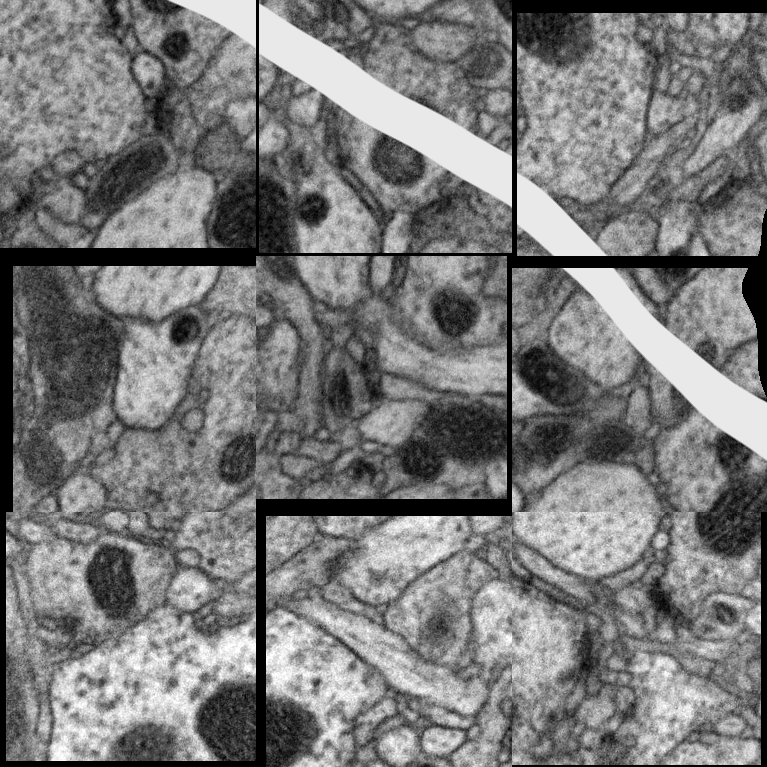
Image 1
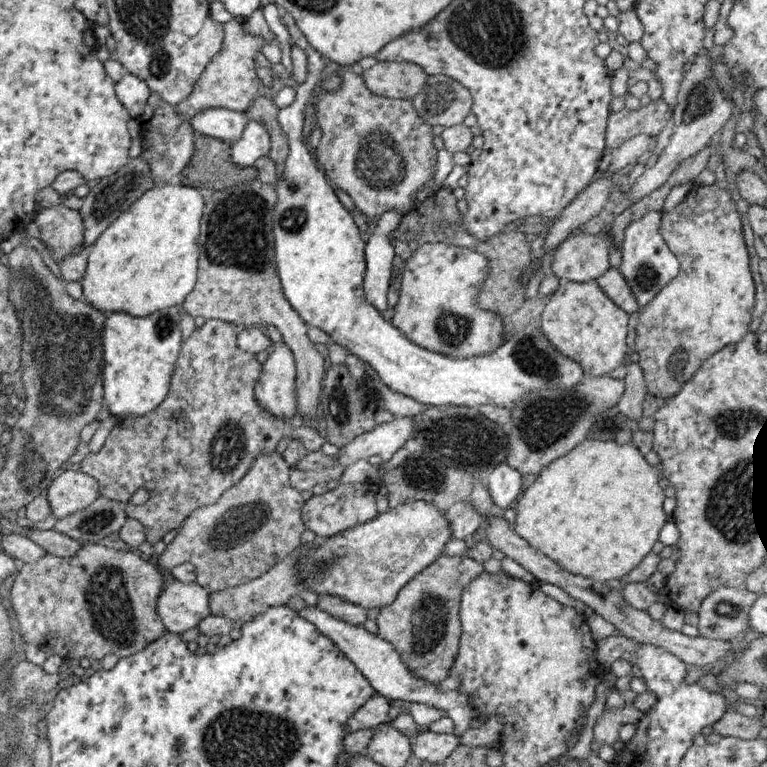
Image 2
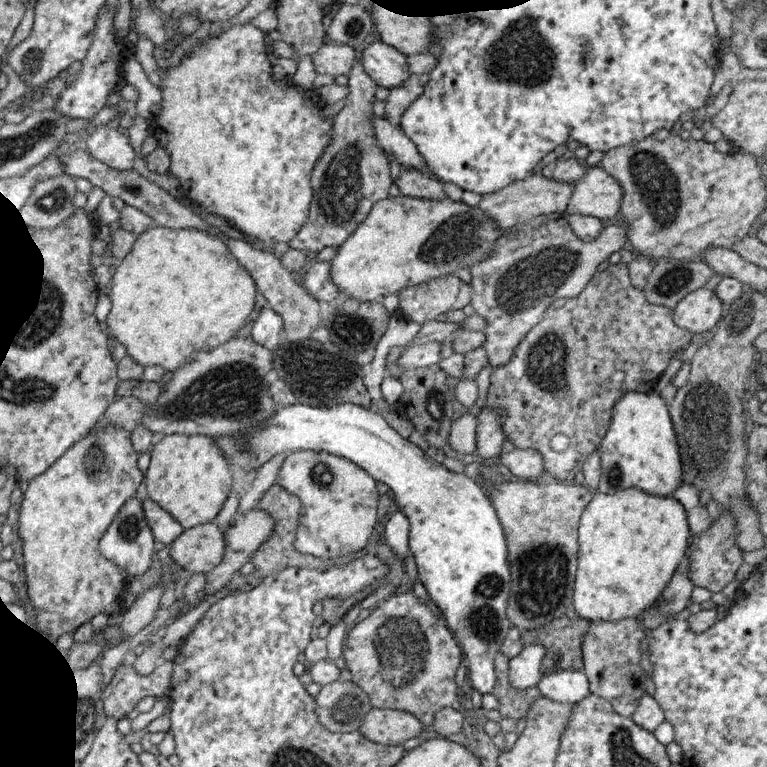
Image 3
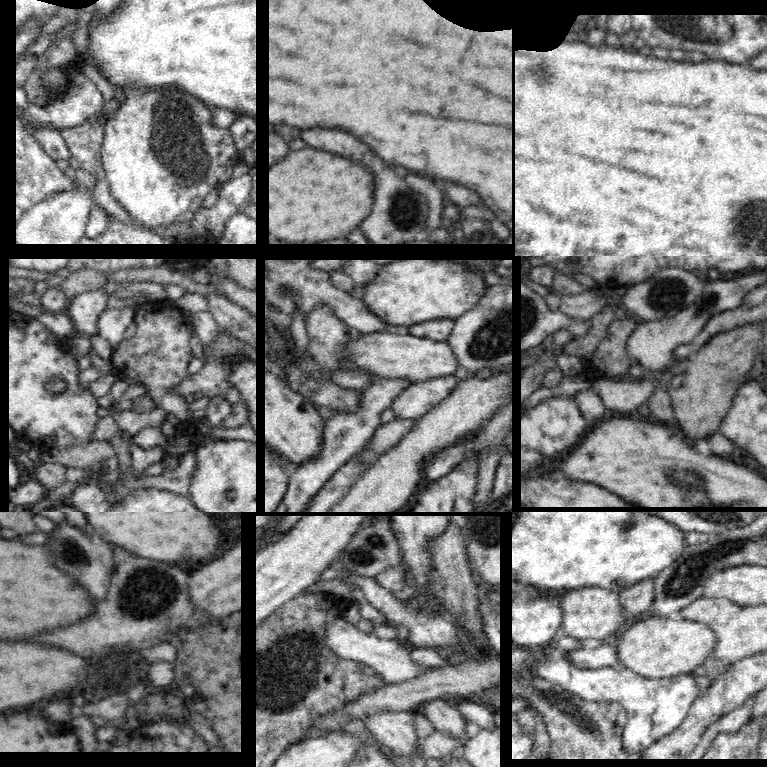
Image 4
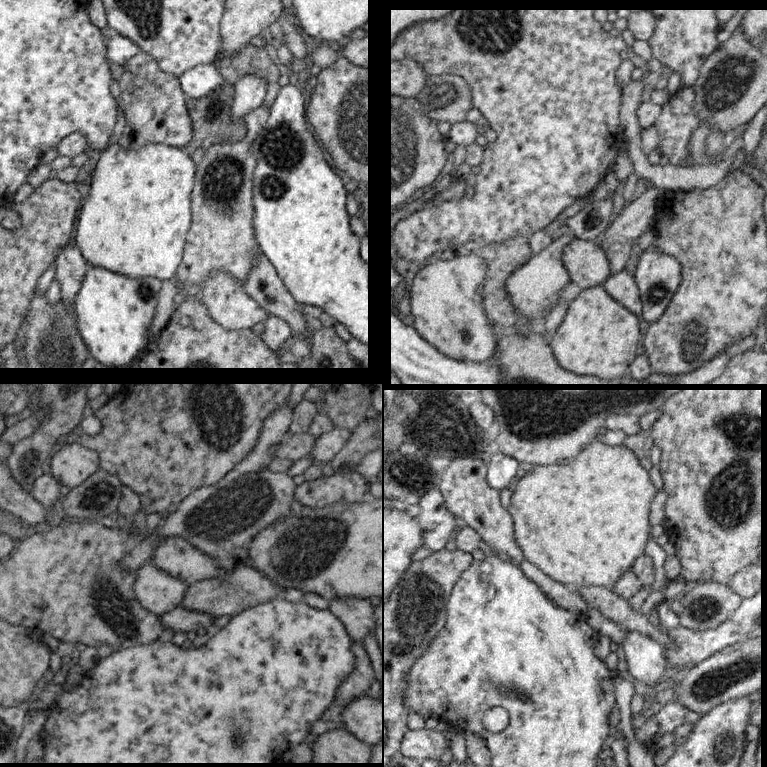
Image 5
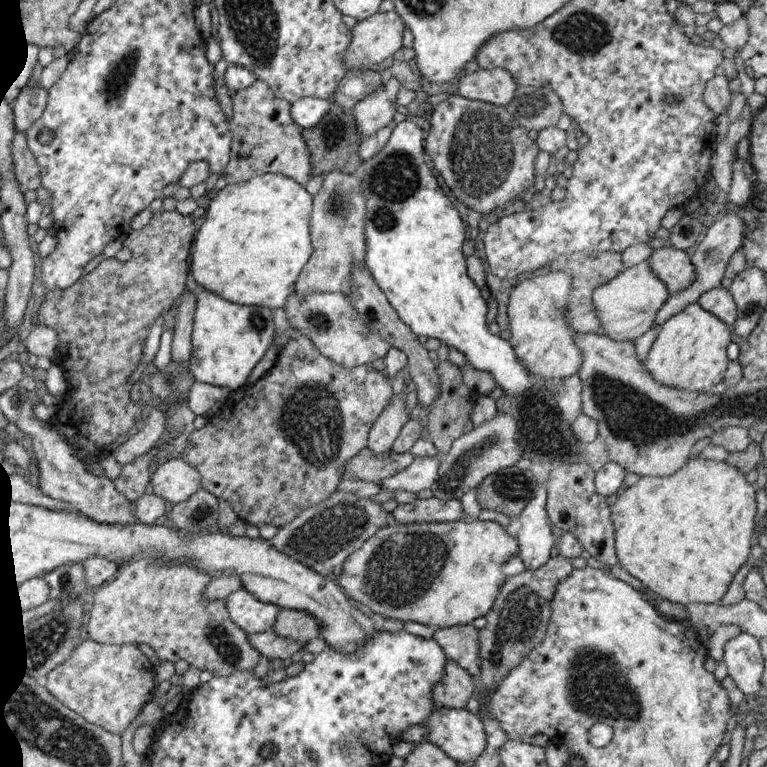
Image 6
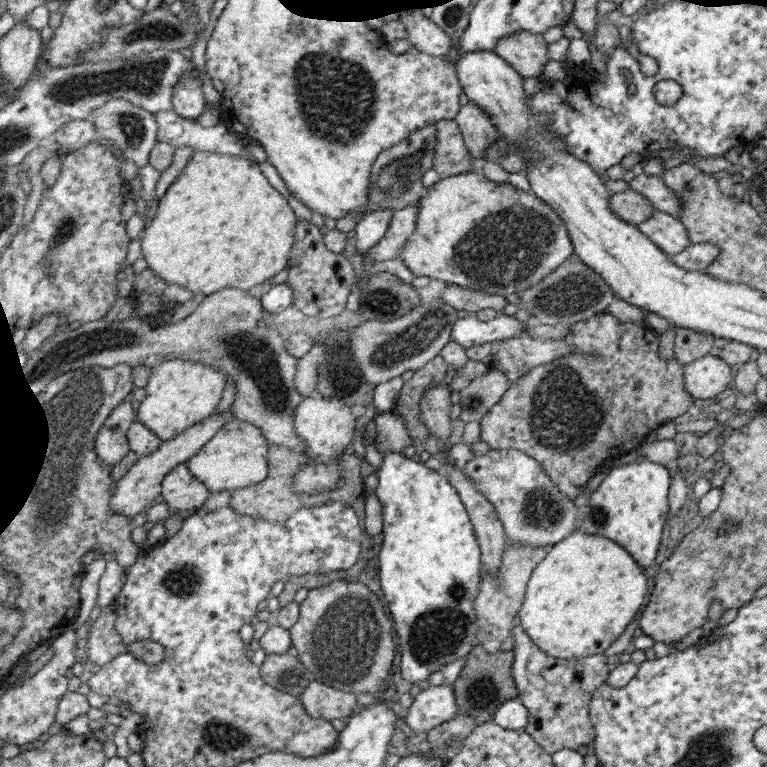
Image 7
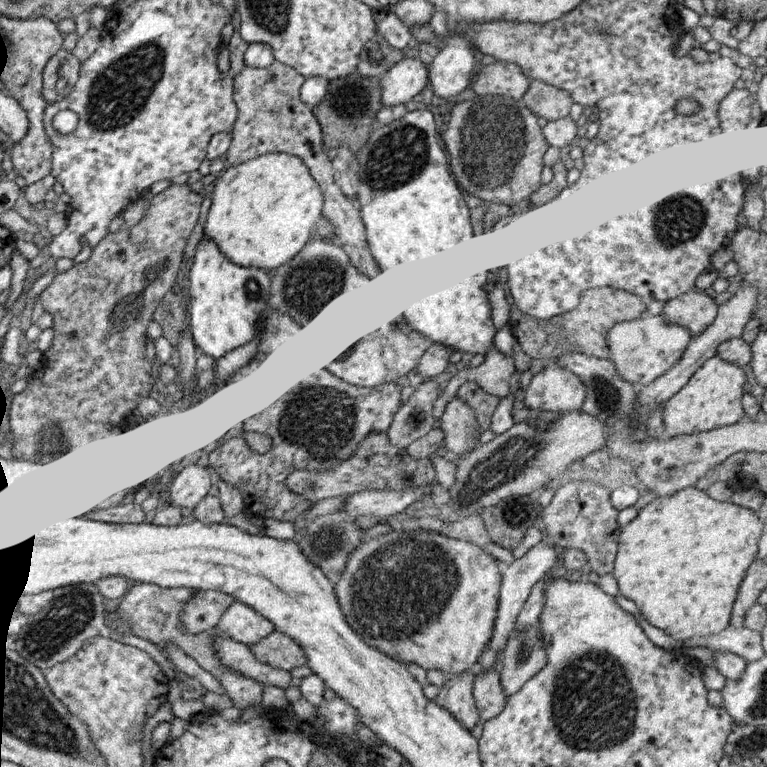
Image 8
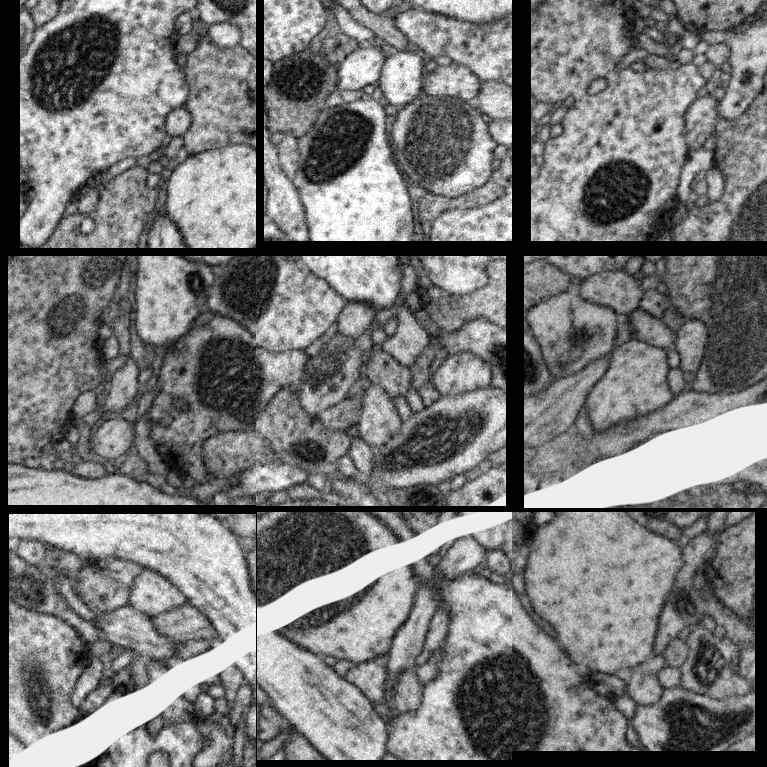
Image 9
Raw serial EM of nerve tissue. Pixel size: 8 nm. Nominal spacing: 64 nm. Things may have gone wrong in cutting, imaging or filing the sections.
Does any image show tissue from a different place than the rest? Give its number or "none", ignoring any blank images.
4

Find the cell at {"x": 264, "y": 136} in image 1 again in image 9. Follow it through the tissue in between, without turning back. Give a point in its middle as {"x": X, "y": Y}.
{"x": 363, "y": 67}

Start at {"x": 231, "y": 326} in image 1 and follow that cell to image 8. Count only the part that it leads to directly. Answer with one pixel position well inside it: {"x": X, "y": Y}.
{"x": 317, "y": 420}

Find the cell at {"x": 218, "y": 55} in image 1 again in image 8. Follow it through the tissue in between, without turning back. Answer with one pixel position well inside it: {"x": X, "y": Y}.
{"x": 415, "y": 11}

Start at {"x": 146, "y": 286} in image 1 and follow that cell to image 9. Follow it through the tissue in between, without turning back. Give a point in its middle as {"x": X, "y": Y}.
{"x": 226, "y": 200}

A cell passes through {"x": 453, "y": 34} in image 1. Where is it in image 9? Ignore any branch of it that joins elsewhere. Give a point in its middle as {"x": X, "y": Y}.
{"x": 450, "y": 81}

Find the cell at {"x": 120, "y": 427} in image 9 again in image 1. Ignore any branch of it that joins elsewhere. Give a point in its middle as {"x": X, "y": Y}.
{"x": 80, "y": 498}

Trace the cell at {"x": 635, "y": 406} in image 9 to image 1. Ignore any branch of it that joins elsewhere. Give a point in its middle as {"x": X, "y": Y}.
{"x": 589, "y": 331}

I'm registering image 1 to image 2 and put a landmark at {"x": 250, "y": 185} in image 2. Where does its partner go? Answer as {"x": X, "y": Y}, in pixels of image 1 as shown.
{"x": 267, "y": 171}

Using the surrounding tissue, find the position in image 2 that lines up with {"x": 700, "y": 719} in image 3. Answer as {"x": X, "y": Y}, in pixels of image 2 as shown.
{"x": 78, "y": 81}

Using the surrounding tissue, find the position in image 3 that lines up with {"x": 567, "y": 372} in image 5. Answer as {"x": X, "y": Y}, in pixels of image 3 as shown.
{"x": 217, "y": 439}

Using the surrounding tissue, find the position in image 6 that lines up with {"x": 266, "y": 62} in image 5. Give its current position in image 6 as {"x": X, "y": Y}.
{"x": 383, "y": 96}

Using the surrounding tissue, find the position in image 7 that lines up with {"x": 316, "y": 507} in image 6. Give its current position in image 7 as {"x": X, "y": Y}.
{"x": 575, "y": 321}

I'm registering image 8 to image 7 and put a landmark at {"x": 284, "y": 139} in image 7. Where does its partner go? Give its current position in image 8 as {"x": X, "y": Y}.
{"x": 639, "y": 656}

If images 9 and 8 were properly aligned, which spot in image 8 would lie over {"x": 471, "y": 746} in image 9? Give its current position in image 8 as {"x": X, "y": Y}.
{"x": 555, "y": 739}

